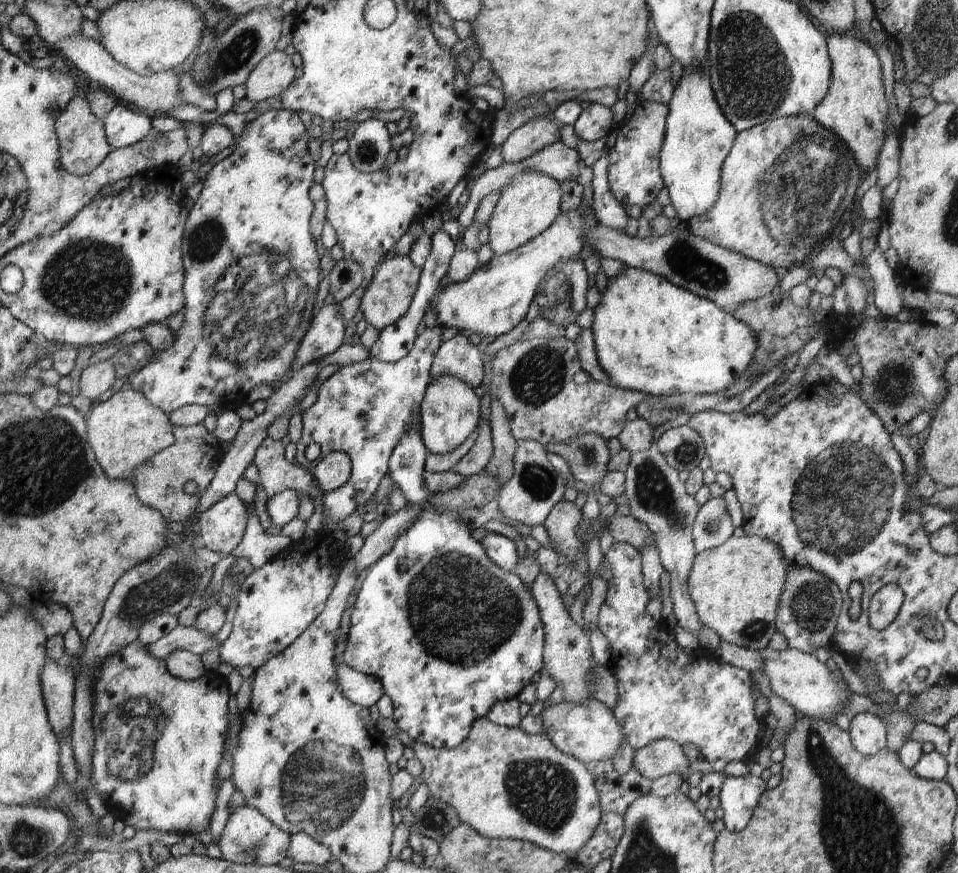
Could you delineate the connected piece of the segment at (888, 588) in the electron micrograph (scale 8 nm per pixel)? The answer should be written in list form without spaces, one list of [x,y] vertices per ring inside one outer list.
[[[886,584],[880,588],[872,596],[868,608],[870,628],[876,631],[886,629],[896,619],[903,603],[904,594],[898,584]]]

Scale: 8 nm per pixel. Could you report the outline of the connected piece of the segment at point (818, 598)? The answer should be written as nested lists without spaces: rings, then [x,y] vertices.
[[[788,566],[776,610],[776,630],[784,634],[789,648],[815,655],[818,648],[831,645],[842,604],[842,594],[832,578],[810,568]]]

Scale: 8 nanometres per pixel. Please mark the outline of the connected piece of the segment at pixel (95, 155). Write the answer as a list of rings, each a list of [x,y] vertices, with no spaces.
[[[82,92],[68,102],[55,126],[60,148],[60,165],[69,174],[79,176],[91,174],[113,150],[106,139],[103,120],[90,112],[88,100],[83,97]]]

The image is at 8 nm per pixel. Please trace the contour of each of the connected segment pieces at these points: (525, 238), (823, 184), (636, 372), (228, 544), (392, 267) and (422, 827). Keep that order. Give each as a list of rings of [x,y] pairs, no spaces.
[[[524,170],[518,172],[510,184],[501,190],[502,198],[498,200],[494,214],[488,222],[490,228],[490,249],[495,255],[504,255],[518,250],[520,246],[528,244],[532,238],[548,230],[561,214],[560,204],[562,190],[560,183],[546,174]]]
[[[811,115],[776,118],[738,133],[733,148],[722,166],[720,198],[716,200],[716,206],[712,206],[712,210],[704,212],[702,216],[692,218],[686,226],[691,234],[702,238],[702,240],[708,240],[708,242],[712,242],[716,246],[722,246],[722,248],[730,250],[730,252],[737,251],[739,254],[757,262],[762,262],[762,264],[766,264],[766,266],[770,266],[780,273],[788,272],[794,267],[804,265],[806,260],[812,259],[817,251],[822,250],[824,246],[836,239],[836,232],[838,232],[836,226],[838,226],[843,214],[850,209],[851,204],[855,203],[856,191],[863,179],[862,172],[860,172],[850,148],[846,146],[846,142],[838,134],[824,128]]]
[[[628,267],[609,281],[598,306],[593,309],[591,332],[594,334],[598,362],[610,382],[614,380],[617,387],[650,396],[725,394],[738,378],[748,373],[758,342],[752,328],[734,318],[730,312],[645,269]]]
[[[235,493],[212,504],[199,514],[199,543],[205,548],[225,556],[242,542],[249,518],[248,508]]]
[[[392,256],[379,264],[370,283],[365,283],[364,296],[360,302],[360,310],[364,319],[382,331],[395,324],[406,312],[416,294],[422,270],[412,264],[408,256]]]
[[[429,798],[415,815],[412,830],[440,844],[444,836],[460,824],[459,813],[452,806]]]

